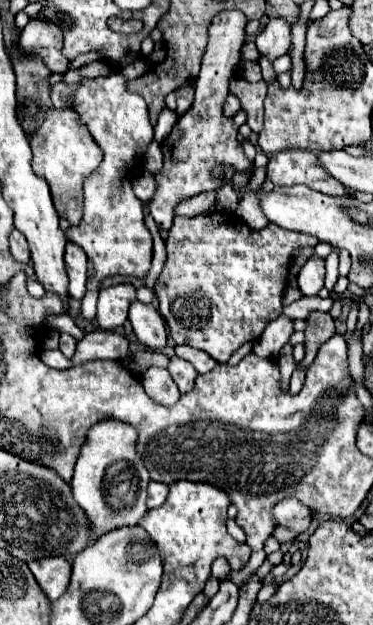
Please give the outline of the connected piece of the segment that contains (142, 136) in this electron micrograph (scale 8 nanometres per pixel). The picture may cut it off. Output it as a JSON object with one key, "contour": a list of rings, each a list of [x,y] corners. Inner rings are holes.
{"contour":[[[122,73],[84,79],[80,83],[82,85],[74,97],[74,109],[80,115],[78,119],[102,147],[104,161],[84,183],[84,217],[80,225],[66,231],[66,237],[86,249],[86,255],[96,269],[96,277],[88,283],[88,289],[98,291],[98,283],[104,277],[126,275],[144,279],[150,271],[152,235],[144,225],[142,201],[132,193],[132,175],[140,169],[142,155],[154,139],[154,129],[148,121],[146,101],[140,95],[126,91],[126,79]]]}

